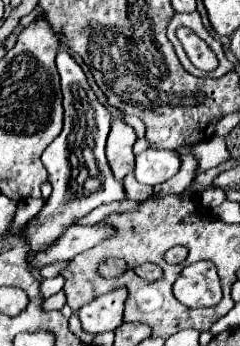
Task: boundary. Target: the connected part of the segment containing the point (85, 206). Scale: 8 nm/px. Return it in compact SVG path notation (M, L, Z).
M59 51L57 69L61 75L65 125L61 135L43 151L43 163L49 171L53 193L43 209L17 233L17 237L27 239L29 243L29 259L31 255L35 255L35 251L45 251L47 247L51 247L51 243L55 243L55 239L59 239L59 235L63 235L67 227L79 223L97 205L125 199L123 185L113 179L105 159L105 139L111 125L111 113L97 101L85 73L67 51Z

